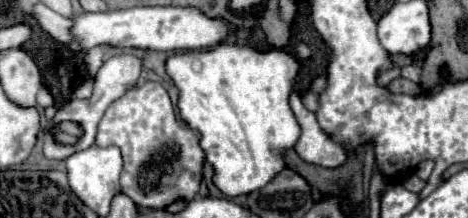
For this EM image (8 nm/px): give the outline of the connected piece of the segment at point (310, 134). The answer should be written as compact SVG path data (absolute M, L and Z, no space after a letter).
M293 93L289 103L291 103L295 117L299 119L299 125L301 125L301 137L295 145L297 155L307 163L315 163L315 165L321 165L321 167L327 167L327 169L337 169L337 167L345 165L347 153L345 153L343 145L337 143L335 139L331 139L317 125L315 113L311 113L303 107L301 97L297 93Z

